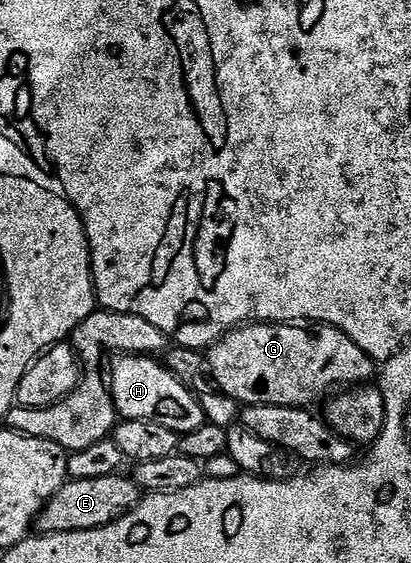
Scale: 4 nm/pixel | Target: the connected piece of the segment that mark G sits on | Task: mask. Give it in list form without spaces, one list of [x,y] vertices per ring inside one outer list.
[[[249,323],[225,331],[217,343],[207,348],[207,370],[224,394],[241,405],[274,405],[275,407],[311,408],[315,399],[323,400],[337,389],[367,384],[377,374],[377,364],[346,333],[327,325],[296,323]]]

